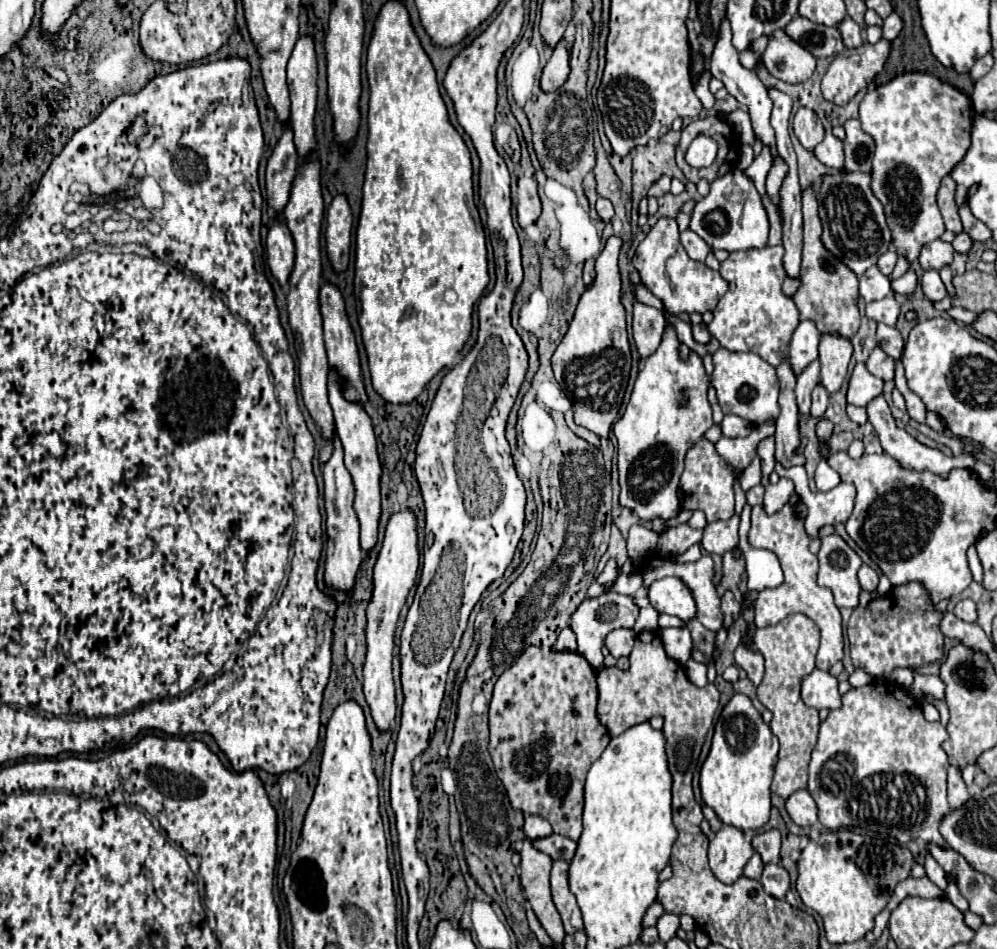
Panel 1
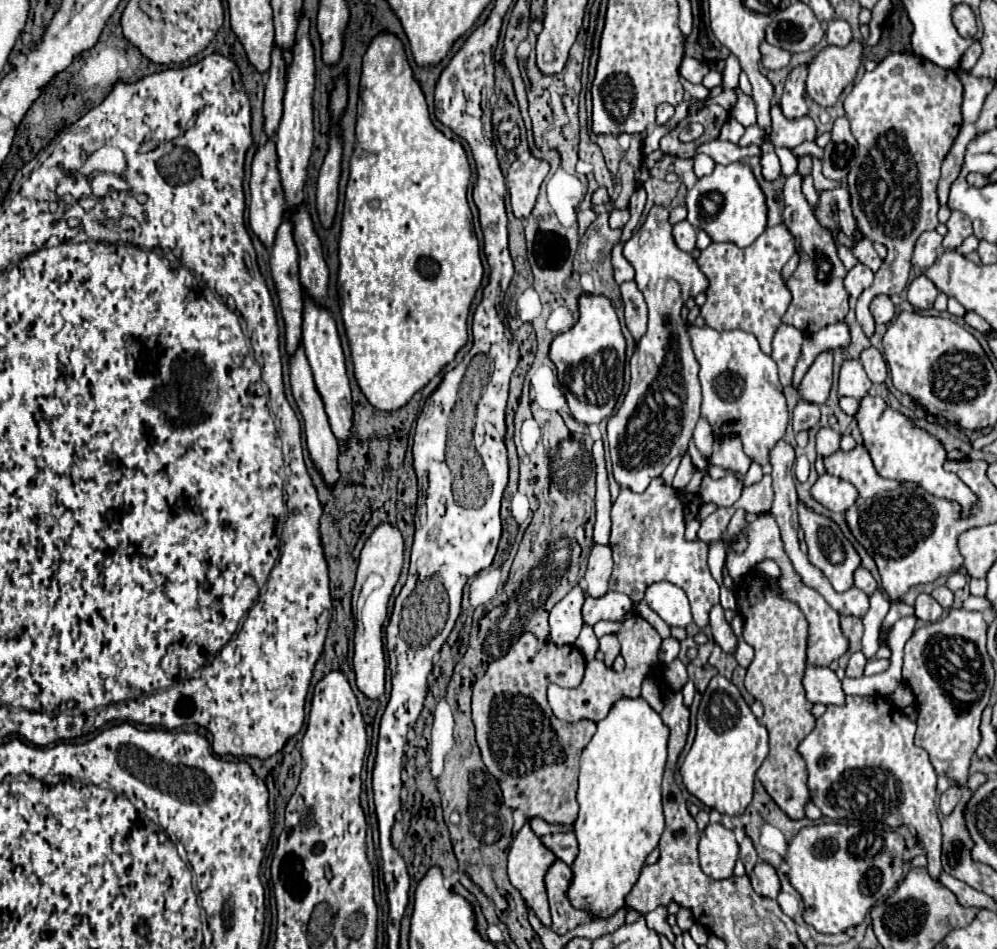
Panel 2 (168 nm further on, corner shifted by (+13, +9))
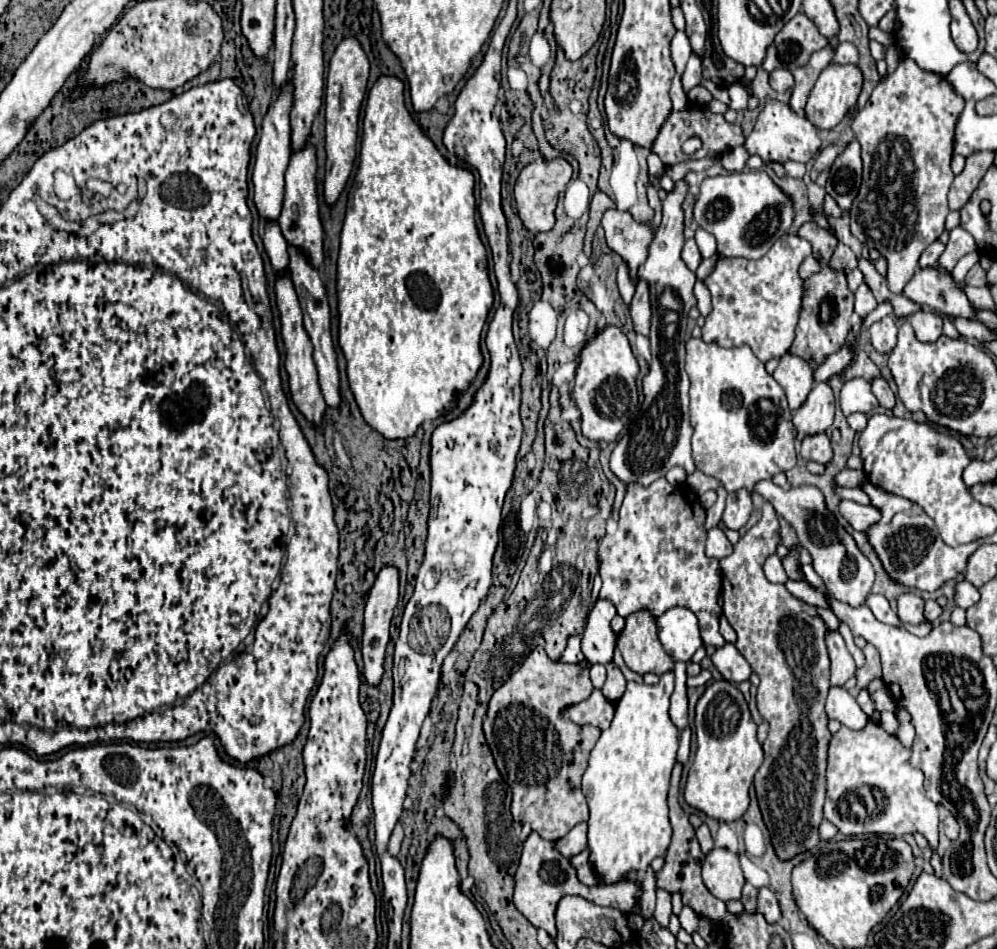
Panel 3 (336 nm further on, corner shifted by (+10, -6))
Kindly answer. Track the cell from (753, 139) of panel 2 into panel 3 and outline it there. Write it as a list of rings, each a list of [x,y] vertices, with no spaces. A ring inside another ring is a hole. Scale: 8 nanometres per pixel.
[[[768,101],[758,115],[754,131],[746,139],[746,149],[750,155],[760,155],[762,161],[800,161],[808,163],[820,149],[818,129],[804,117],[792,111],[788,103],[782,101]]]

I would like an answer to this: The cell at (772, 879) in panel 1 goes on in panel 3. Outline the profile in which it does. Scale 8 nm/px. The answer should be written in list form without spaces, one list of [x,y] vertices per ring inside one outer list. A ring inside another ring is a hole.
[[[764,887],[760,889],[760,895],[758,895],[758,911],[766,917],[768,923],[776,923],[780,921],[780,907],[778,907],[778,899],[774,895],[774,891],[770,887]]]

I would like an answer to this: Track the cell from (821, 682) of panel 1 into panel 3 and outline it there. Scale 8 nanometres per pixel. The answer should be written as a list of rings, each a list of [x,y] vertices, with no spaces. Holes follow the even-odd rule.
[[[830,687],[826,699],[826,713],[830,719],[838,719],[850,729],[862,729],[868,723],[868,715],[860,709],[856,699],[844,687]]]

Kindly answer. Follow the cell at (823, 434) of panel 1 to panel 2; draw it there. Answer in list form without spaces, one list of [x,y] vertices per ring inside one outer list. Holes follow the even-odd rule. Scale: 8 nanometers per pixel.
[[[819,428],[817,434],[815,434],[817,454],[819,456],[827,456],[827,454],[835,452],[839,448],[839,438],[841,438],[841,434],[835,432],[833,428]]]

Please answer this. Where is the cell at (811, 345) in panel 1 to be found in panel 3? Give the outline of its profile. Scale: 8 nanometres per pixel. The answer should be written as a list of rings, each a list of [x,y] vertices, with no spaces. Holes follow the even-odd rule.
[[[786,353],[780,359],[780,365],[774,371],[774,379],[784,389],[790,411],[796,411],[806,401],[808,393],[812,391],[812,387],[816,383],[810,365],[804,359],[790,355],[790,353]]]

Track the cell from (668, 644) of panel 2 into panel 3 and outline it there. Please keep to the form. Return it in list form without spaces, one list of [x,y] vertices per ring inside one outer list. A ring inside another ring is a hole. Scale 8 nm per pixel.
[[[664,673],[656,685],[628,681],[622,699],[616,703],[612,725],[606,731],[602,731],[596,747],[590,753],[590,765],[582,779],[582,793],[590,807],[588,819],[588,847],[592,851],[590,861],[600,875],[600,885],[618,883],[632,869],[646,871],[652,859],[664,855],[670,845],[672,827],[668,821],[666,795],[680,743],[680,731],[676,729],[668,715],[672,691],[674,691],[674,673]]]

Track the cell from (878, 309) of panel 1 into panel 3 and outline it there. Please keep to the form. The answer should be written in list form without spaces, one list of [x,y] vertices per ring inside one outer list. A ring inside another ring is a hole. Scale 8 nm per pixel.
[[[892,315],[872,323],[868,333],[870,333],[870,341],[878,353],[890,353],[896,347],[898,327],[896,327],[896,319]]]

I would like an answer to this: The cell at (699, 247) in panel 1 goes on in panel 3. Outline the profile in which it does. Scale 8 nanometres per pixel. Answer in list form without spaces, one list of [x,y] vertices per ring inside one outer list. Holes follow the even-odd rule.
[[[688,239],[688,241],[686,241],[686,245],[684,245],[684,249],[682,249],[682,259],[684,259],[684,263],[686,263],[686,267],[688,267],[690,271],[696,271],[696,267],[700,265],[702,255],[700,255],[698,245],[696,245],[694,239]]]

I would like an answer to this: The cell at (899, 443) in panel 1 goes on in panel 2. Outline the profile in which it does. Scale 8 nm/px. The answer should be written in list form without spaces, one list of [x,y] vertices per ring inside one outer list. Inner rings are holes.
[[[865,396],[859,404],[855,420],[865,440],[865,448],[869,450],[871,460],[883,478],[893,478],[899,482],[917,482],[933,496],[957,500],[963,506],[963,514],[969,514],[969,508],[973,506],[975,496],[955,474],[947,474],[943,470],[947,452],[937,438],[929,436],[921,428],[915,428],[907,416],[895,412],[879,396]]]

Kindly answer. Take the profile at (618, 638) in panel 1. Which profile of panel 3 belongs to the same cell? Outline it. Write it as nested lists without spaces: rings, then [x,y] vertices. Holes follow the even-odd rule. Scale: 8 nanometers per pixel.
[[[608,663],[606,669],[608,669],[608,679],[606,679],[604,687],[602,687],[602,695],[610,703],[616,703],[622,697],[624,689],[626,689],[626,679],[624,679],[624,675],[620,673],[620,669],[614,663]]]

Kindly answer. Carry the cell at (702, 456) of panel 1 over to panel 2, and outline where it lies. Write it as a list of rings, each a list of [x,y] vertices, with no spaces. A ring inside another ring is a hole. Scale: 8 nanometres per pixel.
[[[728,472],[719,480],[713,480],[709,474],[703,474],[699,484],[699,498],[703,504],[713,502],[715,506],[731,506],[739,500],[743,487],[743,483],[733,472]]]

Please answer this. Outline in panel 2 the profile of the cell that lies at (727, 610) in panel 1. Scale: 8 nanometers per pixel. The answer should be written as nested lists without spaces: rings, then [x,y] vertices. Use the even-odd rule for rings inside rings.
[[[715,604],[709,612],[709,626],[711,626],[711,632],[713,632],[713,638],[715,642],[725,650],[725,652],[733,652],[735,650],[735,644],[737,644],[737,638],[731,630],[731,624],[725,620],[723,616],[723,606],[721,604]]]

